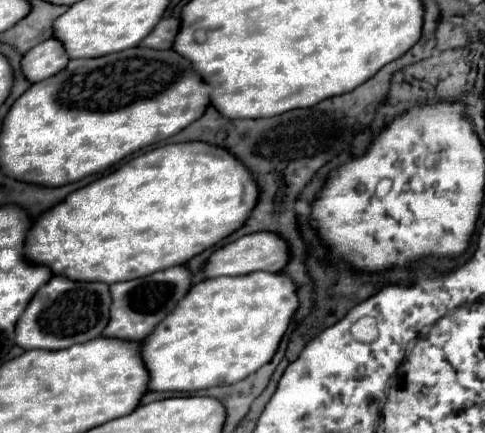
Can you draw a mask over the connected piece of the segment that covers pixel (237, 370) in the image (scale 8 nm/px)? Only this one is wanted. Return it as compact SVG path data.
M257 271L239 277L205 279L193 285L177 307L141 341L141 359L149 373L147 391L193 393L217 385L231 385L249 377L275 355L297 307L295 285L287 275Z

